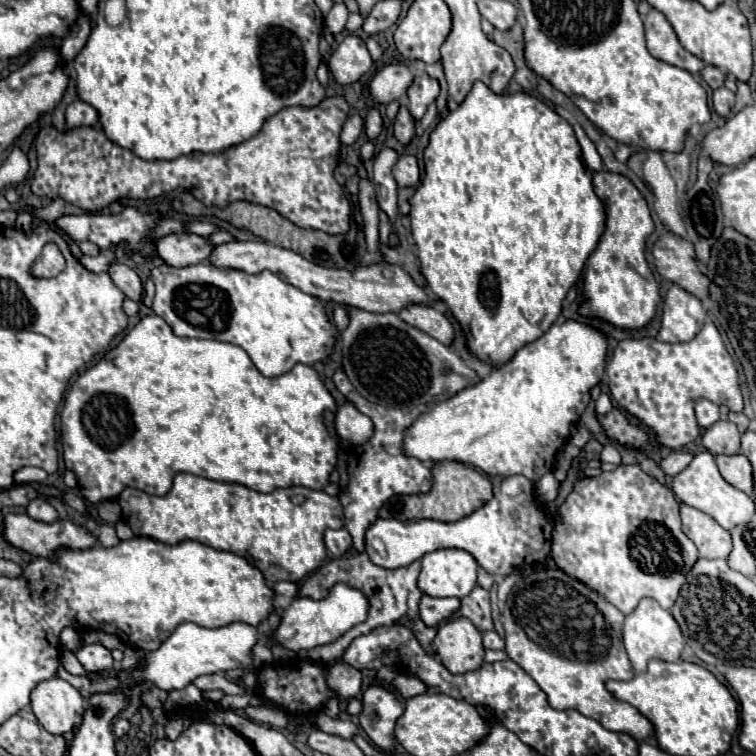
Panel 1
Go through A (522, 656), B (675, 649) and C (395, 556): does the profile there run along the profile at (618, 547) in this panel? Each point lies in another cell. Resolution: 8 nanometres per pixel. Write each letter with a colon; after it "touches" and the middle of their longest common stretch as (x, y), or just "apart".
A: touches (591, 588)
B: touches (650, 598)
C: touches (551, 539)

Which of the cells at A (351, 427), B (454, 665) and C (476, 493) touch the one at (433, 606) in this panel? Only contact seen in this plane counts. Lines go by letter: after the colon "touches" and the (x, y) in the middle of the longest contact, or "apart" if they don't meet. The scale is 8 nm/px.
A: apart
B: touches (444, 621)
C: apart

